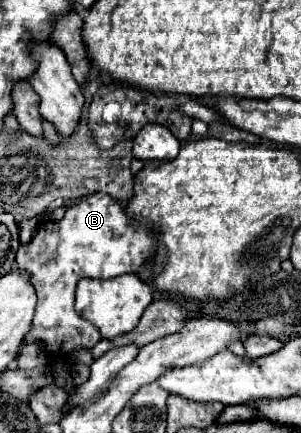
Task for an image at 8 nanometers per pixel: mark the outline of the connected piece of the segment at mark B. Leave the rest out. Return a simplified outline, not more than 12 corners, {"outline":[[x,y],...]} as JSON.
{"outline":[[107,193],[39,225],[17,251],[39,297],[25,343],[53,359],[101,335],[77,281],[135,273],[155,251]]}

